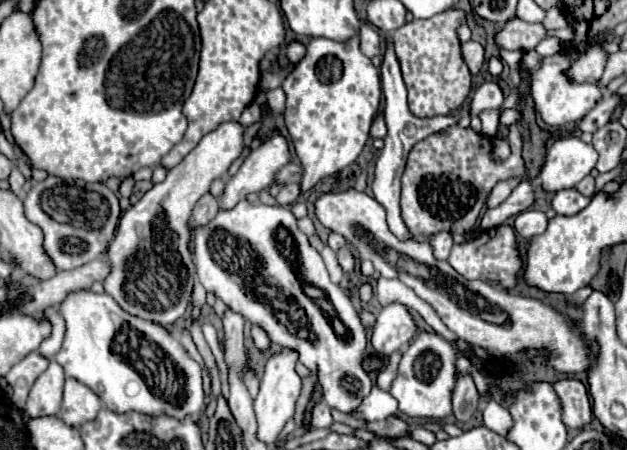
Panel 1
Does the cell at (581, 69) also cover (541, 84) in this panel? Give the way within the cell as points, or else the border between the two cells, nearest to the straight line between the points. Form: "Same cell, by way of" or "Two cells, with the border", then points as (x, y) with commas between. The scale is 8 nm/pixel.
Two cells, with the border (572, 60), (571, 66), (565, 71), (566, 78), (570, 82), (580, 84), (590, 83), (596, 85)

